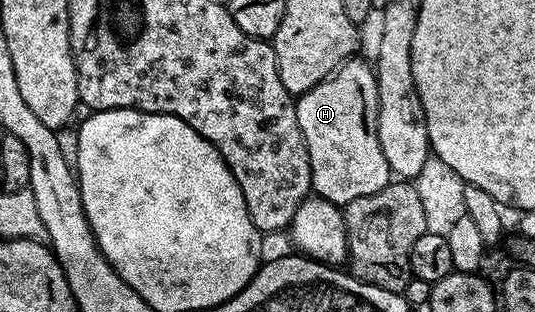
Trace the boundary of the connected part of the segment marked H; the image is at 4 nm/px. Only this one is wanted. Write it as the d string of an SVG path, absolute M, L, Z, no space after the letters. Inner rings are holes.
M358 58L347 59L328 78L297 96L296 99L296 121L300 125L300 133L308 149L310 185L313 194L317 198L339 205L356 201L356 197L368 197L368 193L376 193L392 182L392 172L384 157L384 149L380 149L378 90L374 68L367 60L365 63Z

